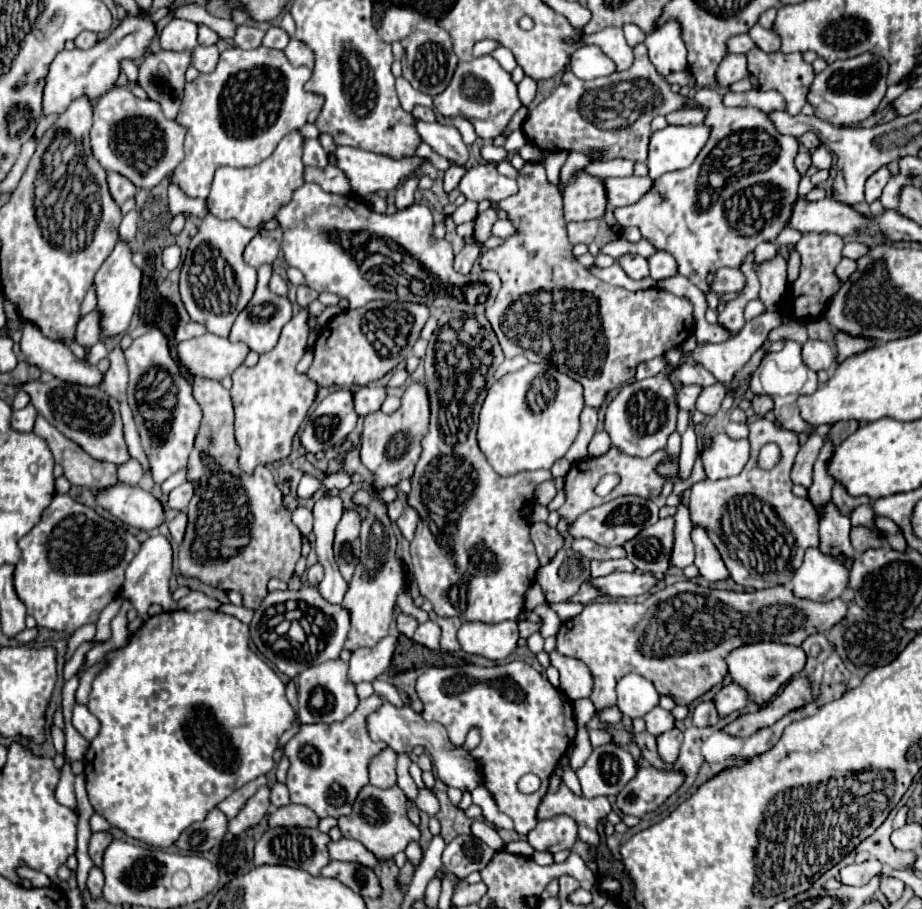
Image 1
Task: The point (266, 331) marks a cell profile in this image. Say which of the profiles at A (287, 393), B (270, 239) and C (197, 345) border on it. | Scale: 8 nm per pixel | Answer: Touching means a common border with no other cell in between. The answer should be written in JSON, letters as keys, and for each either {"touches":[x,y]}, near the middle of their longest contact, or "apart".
{"A":{"touches":[278,338]},"B":{"touches":[265,263]},"C":{"touches":[239,341]}}

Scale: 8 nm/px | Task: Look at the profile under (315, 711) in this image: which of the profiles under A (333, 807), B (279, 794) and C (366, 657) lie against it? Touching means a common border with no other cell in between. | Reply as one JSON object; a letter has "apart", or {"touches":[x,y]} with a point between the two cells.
{"A":{"touches":[335,721]},"B":"apart","C":{"touches":[347,674]}}

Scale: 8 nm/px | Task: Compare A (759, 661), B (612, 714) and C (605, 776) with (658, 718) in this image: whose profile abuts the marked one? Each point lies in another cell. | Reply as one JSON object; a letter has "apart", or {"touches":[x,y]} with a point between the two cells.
{"A":"apart","B":"apart","C":"apart"}

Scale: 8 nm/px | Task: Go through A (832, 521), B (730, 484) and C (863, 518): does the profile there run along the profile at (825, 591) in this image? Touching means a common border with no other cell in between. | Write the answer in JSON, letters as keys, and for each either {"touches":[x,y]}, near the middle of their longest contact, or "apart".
{"A":{"touches":[835,553]},"B":{"touches":[801,563]},"C":"apart"}

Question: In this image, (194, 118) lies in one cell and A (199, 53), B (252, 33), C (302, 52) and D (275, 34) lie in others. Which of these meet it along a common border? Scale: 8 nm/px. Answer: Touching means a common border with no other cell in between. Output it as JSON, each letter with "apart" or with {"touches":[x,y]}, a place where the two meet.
{"A":{"touches":[215,65]},"B":{"touches":[246,48]},"C":{"touches":[292,64]},"D":{"touches":[271,47]}}

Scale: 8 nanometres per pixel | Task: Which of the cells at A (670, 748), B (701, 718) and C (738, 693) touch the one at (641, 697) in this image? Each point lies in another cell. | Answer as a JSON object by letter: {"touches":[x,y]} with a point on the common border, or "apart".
{"A":"apart","B":"apart","C":"apart"}

